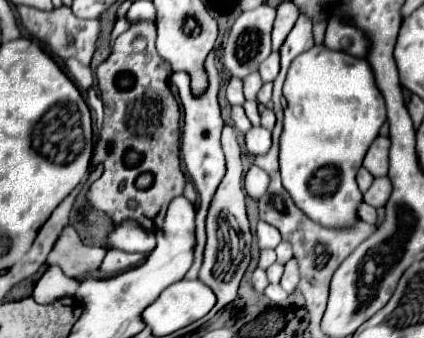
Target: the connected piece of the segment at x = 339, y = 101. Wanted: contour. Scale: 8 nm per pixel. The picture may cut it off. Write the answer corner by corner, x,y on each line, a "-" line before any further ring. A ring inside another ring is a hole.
313,46
291,62
283,96
287,100
283,132
279,138
279,170
283,188
291,194
295,206
313,222
337,230
351,228
359,220
359,204
363,202
355,174
361,168
369,144
377,138
381,124
386,121
385,101
375,86
369,62
325,46

